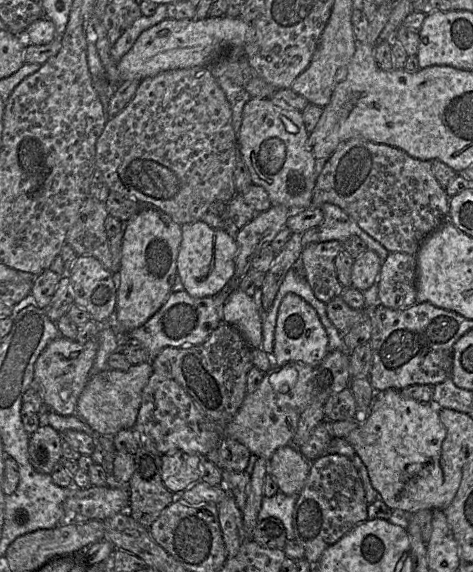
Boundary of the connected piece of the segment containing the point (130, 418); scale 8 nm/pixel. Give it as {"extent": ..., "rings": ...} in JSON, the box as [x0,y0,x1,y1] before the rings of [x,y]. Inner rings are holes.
{"extent":[76,363,152,436],"rings":[[[141,363],[132,365],[127,371],[107,368],[91,376],[79,397],[76,414],[103,435],[115,436],[122,429],[133,428],[141,406],[143,389],[152,373],[151,363]]]}

